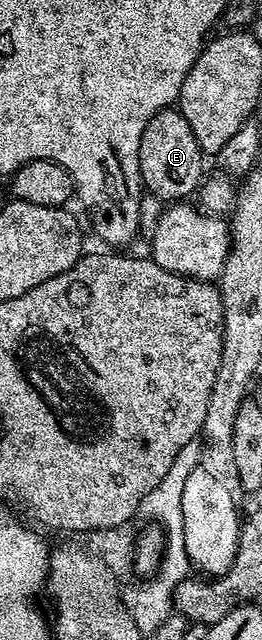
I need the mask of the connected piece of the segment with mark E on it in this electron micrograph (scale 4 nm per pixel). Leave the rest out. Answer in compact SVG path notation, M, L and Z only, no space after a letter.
M180 110L160 111L151 117L139 145L141 182L148 194L156 195L162 201L188 200L189 194L193 190L194 194L203 183L201 159L203 152L199 141L195 141L195 133L191 133L191 125L187 125L187 117L183 117Z

